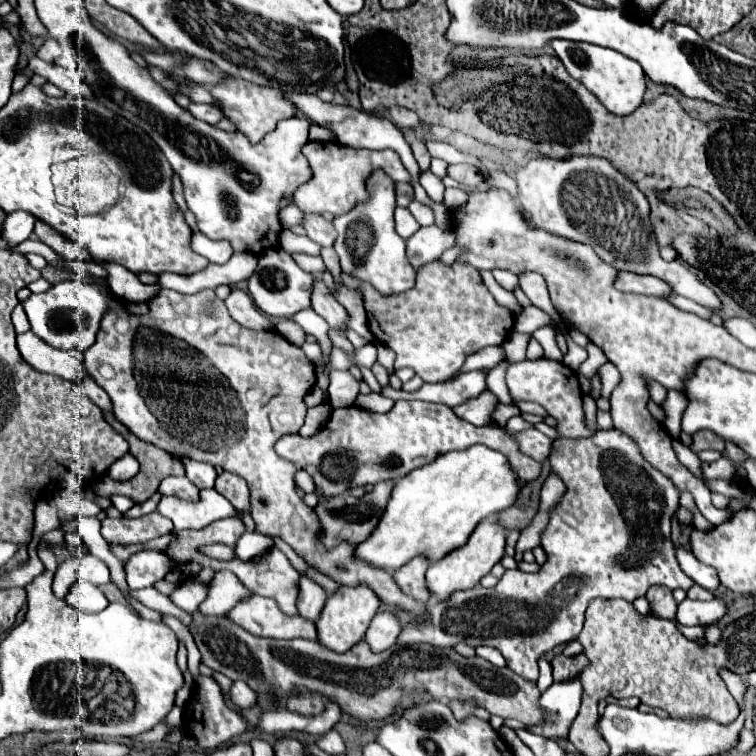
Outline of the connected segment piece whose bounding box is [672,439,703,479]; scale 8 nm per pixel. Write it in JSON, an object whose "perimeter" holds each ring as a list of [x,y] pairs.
{"perimeter":[[[679,439],[672,440],[673,449],[679,461],[686,466],[696,477],[703,479],[697,454],[693,453]]]}

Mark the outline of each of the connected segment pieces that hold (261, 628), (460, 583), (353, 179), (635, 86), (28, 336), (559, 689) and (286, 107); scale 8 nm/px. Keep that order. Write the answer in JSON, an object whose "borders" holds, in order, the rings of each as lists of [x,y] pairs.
{"borders":[[[[254,595],[242,603],[238,603],[228,617],[242,625],[246,631],[260,635],[260,637],[274,637],[274,639],[310,639],[316,641],[316,625],[306,621],[300,615],[286,615],[278,609],[274,599],[266,599]]],[[[488,517],[486,521],[482,521],[482,525],[478,525],[478,529],[474,529],[466,545],[454,549],[454,553],[448,553],[446,557],[442,557],[442,561],[430,563],[426,571],[428,587],[438,599],[448,599],[454,591],[460,589],[472,589],[504,557],[504,547],[506,547],[506,529],[494,517]]],[[[310,141],[302,147],[302,153],[306,155],[314,177],[304,183],[296,193],[294,201],[304,213],[330,213],[330,215],[342,215],[352,209],[352,205],[366,201],[366,177],[374,169],[384,169],[390,173],[394,181],[410,181],[410,173],[402,165],[398,153],[390,149],[382,151],[370,151],[370,149],[354,149],[354,147],[344,147],[340,143],[320,143],[320,141]]],[[[554,39],[554,41],[550,41],[550,45],[556,51],[556,55],[560,57],[560,61],[564,63],[566,71],[574,79],[582,81],[606,105],[608,111],[612,111],[616,115],[630,115],[642,103],[642,97],[646,91],[646,75],[644,75],[642,67],[638,63],[634,63],[634,59],[624,57],[622,53],[606,49],[606,47],[592,45],[592,43]]],[[[32,331],[18,335],[16,343],[18,343],[18,351],[24,357],[24,361],[30,363],[38,371],[52,373],[52,375],[58,375],[68,381],[78,381],[78,375],[84,369],[82,351],[54,349],[54,347],[46,345],[40,337],[36,337]]],[[[578,677],[566,681],[554,681],[540,697],[540,707],[544,711],[544,723],[538,727],[528,727],[532,733],[544,737],[566,737],[572,721],[578,715],[582,703],[582,683]]],[[[226,77],[224,81],[220,81],[208,89],[216,101],[216,107],[224,113],[226,119],[230,119],[236,125],[236,131],[244,133],[250,139],[250,143],[258,143],[266,133],[274,131],[274,127],[280,119],[290,119],[296,115],[292,101],[288,101],[284,97],[282,89],[252,85],[252,83],[248,83],[244,79],[236,79],[236,77]]]]}

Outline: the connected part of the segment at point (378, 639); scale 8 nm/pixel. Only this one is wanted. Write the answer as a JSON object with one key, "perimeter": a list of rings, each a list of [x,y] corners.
{"perimeter":[[[380,611],[374,615],[364,641],[372,647],[374,653],[380,653],[396,643],[400,631],[402,631],[400,619],[390,611]]]}

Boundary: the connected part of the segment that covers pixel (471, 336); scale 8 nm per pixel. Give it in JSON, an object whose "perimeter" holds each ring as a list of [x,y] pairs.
{"perimeter":[[[430,261],[418,269],[416,287],[400,295],[378,295],[378,291],[348,273],[342,273],[342,283],[364,293],[368,311],[368,327],[380,343],[396,353],[394,369],[410,367],[426,383],[438,383],[458,373],[466,357],[488,347],[502,345],[504,337],[514,327],[514,313],[496,303],[488,287],[482,283],[478,269],[466,263],[444,265]]]}

